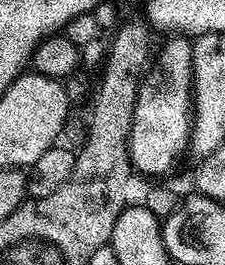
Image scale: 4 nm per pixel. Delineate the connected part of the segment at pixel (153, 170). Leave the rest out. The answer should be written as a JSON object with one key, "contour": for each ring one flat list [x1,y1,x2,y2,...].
{"contour":[[170,39,166,46,162,49,162,54,157,54,156,64,150,72,145,74,144,80,138,87,138,98,136,99,136,107,134,108,134,118,132,119,132,131,130,132,130,161,139,173,145,175,147,178,154,179,157,173,166,172,177,159,178,155,187,148,188,140,190,138,190,127,192,124,192,90,194,88,194,72,192,71,192,44,186,39]]}

